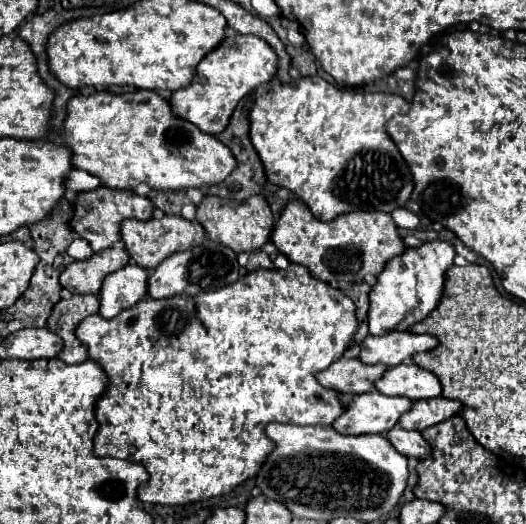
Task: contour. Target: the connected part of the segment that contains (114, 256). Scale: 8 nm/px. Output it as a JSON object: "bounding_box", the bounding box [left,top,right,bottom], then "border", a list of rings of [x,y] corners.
{"bounding_box":[60,244,130,294],"border":[[[122,244],[94,254],[88,260],[72,262],[60,276],[60,284],[72,294],[100,294],[104,278],[130,262],[128,252]]]}

